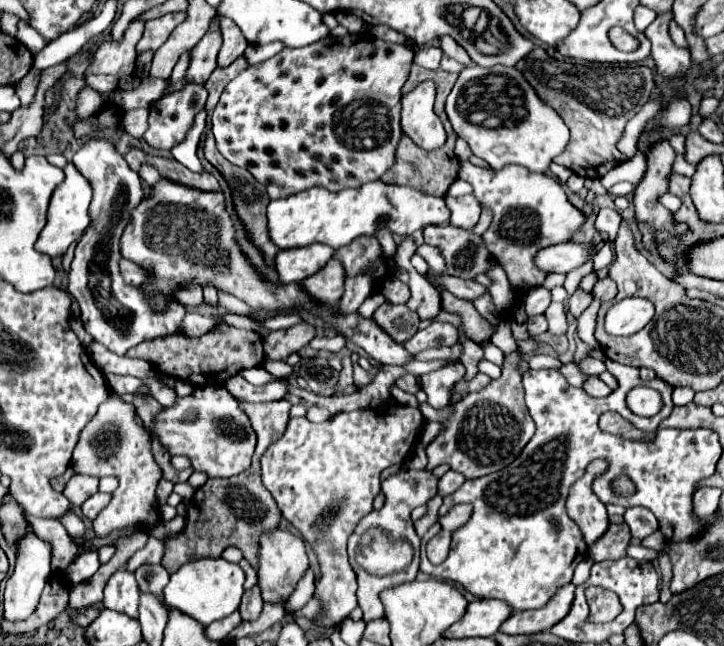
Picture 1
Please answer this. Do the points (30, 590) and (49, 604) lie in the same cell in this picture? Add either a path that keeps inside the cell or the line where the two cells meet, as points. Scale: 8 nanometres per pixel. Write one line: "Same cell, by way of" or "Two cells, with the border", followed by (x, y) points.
Two cells, with the border (4, 619), (8, 619), (8, 621), (23, 621), (31, 617), (31, 614), (34, 614), (35, 608), (38, 606), (46, 583), (51, 581)

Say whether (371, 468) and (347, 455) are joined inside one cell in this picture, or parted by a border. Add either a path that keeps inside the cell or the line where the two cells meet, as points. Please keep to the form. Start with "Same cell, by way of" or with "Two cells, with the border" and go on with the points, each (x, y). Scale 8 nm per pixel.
Same cell, by way of (350, 474)

